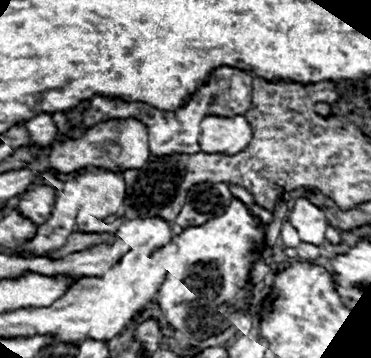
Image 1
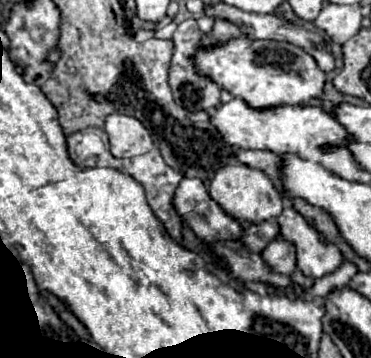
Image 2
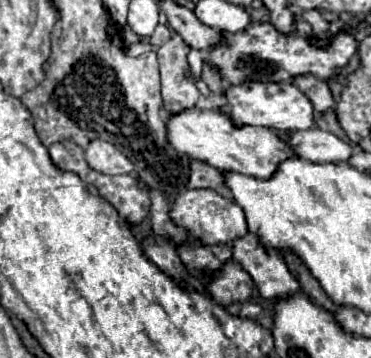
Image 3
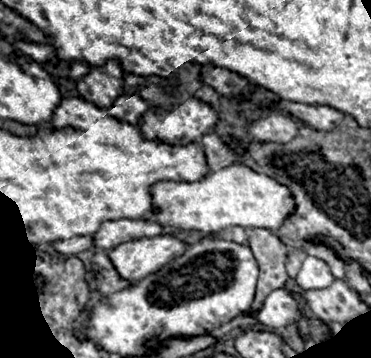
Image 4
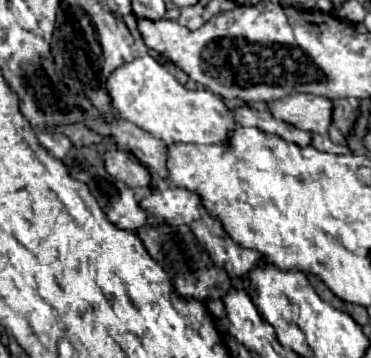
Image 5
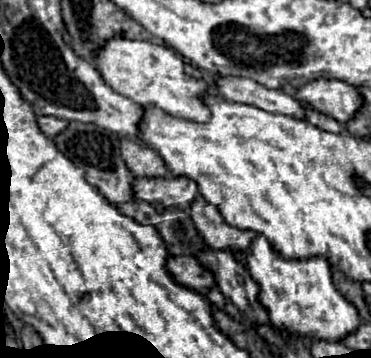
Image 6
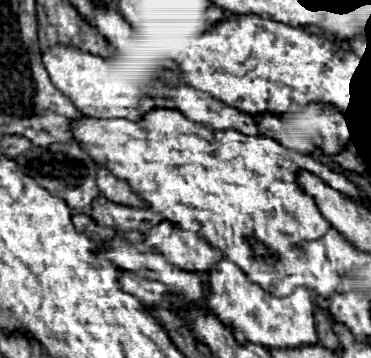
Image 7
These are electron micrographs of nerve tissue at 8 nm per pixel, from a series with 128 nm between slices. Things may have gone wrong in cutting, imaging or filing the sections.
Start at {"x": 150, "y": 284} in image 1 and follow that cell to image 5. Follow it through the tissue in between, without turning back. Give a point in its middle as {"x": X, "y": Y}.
{"x": 143, "y": 92}

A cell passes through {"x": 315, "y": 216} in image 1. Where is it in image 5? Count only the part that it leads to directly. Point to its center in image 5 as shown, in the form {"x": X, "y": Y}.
{"x": 149, "y": 6}

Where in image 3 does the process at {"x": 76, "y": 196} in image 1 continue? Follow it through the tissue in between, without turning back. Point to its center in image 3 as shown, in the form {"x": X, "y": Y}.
{"x": 215, "y": 219}

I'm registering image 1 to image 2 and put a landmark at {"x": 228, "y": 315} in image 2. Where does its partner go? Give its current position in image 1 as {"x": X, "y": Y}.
{"x": 15, "y": 102}

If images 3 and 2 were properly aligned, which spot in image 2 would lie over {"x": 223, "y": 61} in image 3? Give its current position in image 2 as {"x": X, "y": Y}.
{"x": 240, "y": 34}

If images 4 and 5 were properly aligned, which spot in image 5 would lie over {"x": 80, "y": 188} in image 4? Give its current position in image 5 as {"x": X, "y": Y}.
{"x": 314, "y": 198}

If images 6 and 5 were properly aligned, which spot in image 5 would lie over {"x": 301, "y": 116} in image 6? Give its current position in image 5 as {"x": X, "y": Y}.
{"x": 291, "y": 131}

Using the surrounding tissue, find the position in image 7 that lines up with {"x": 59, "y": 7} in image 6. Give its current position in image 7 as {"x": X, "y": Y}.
{"x": 38, "y": 33}

